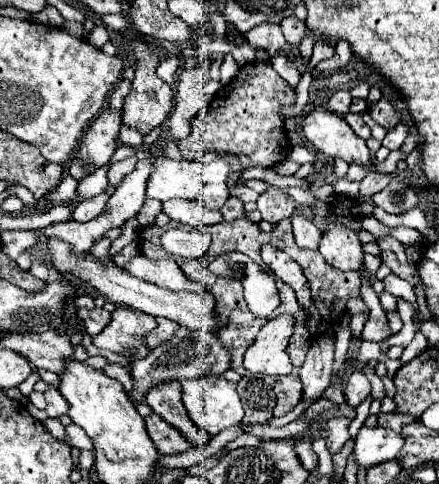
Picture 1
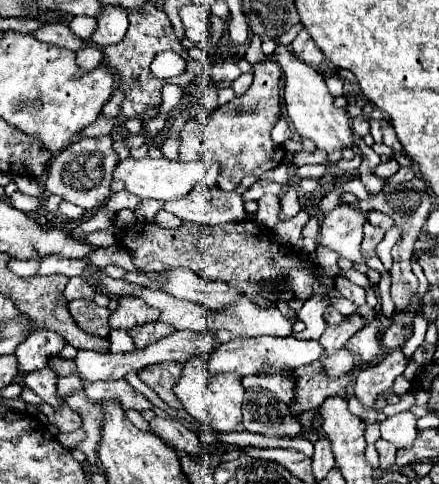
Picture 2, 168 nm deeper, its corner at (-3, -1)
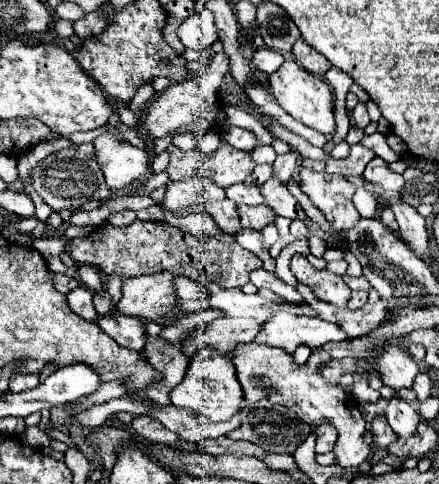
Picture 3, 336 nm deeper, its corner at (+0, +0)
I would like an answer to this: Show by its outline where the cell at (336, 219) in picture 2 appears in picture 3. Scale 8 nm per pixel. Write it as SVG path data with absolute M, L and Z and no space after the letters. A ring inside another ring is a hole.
M301 169L301 189L313 201L313 205L325 215L327 223L343 235L345 229L357 225L361 215L357 213L351 197L355 185L341 175L317 173L313 169Z

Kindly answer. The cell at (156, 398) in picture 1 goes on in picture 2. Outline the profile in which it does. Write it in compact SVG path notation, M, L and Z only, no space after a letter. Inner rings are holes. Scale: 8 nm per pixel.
M162 362L162 364L150 364L150 366L146 366L144 370L138 372L138 376L170 408L182 408L180 400L172 392L172 386L178 382L180 372L182 372L182 364L180 362Z

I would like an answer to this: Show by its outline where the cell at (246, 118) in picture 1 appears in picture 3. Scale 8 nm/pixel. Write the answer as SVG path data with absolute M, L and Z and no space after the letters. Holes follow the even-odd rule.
M221 141L219 149L215 153L211 153L211 155L205 155L201 149L181 151L175 145L169 147L169 153L171 153L171 161L169 161L165 171L169 173L171 179L185 179L185 177L193 177L193 175L203 175L203 177L213 179L223 189L227 189L229 185L235 185L235 183L243 183L253 173L253 169L255 169L255 161L251 157L251 151L235 149L227 141Z

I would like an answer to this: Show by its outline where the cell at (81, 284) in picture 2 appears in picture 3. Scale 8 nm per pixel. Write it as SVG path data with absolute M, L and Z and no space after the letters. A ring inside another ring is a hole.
M57 273L55 277L55 289L63 295L67 295L69 291L77 289L79 287L79 281L75 277L69 277L69 275L63 275L63 273Z

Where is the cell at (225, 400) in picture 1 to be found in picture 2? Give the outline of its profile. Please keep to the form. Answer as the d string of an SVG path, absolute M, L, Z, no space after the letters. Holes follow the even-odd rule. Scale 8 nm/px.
M192 358L184 364L182 376L174 386L174 394L182 402L184 410L196 420L210 424L218 432L234 432L240 426L242 418L242 402L244 402L244 386L240 374L212 374L206 366L204 358Z

